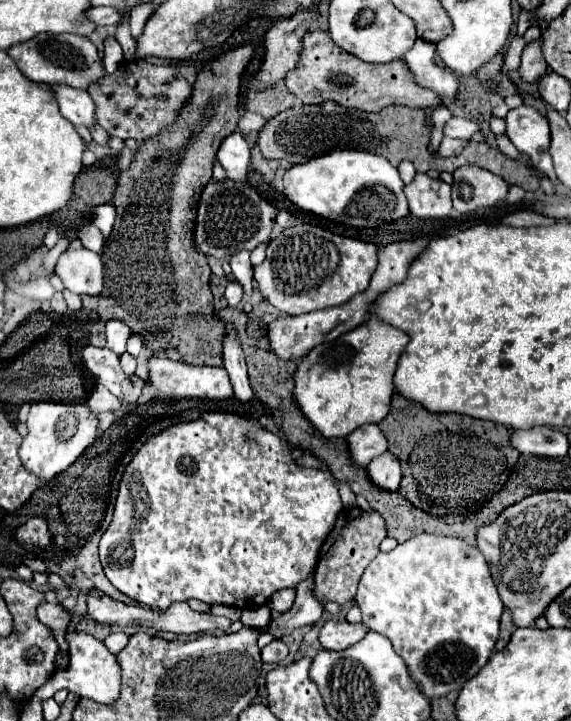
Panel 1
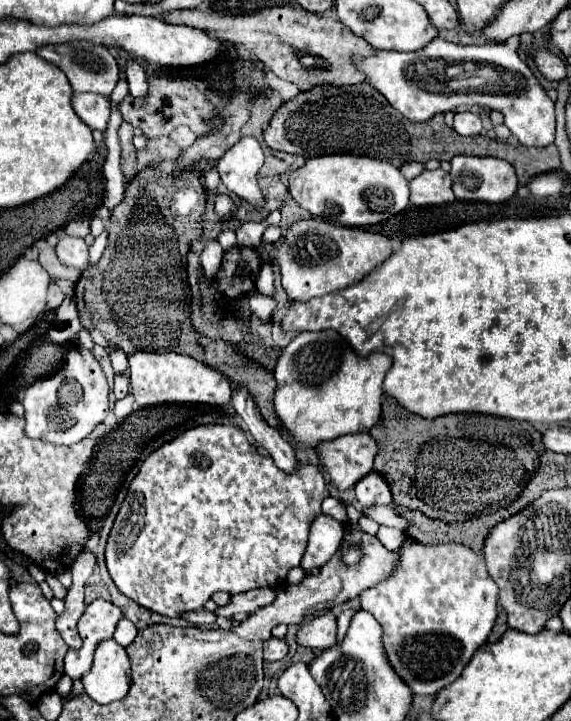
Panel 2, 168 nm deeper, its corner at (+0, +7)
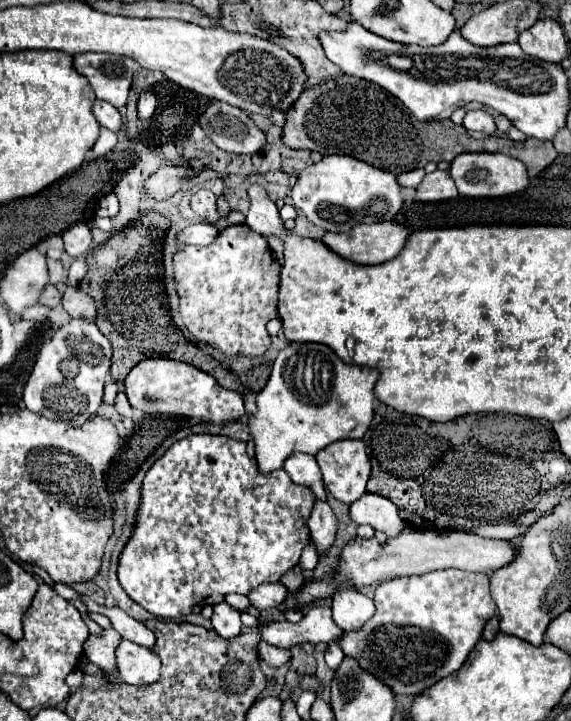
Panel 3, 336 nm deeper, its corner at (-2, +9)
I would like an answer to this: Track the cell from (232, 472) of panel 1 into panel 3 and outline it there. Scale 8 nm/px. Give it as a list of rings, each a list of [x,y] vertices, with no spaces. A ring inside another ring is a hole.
[[[210,434],[186,436],[180,442],[172,444],[164,452],[164,456],[160,460],[156,460],[156,464],[148,470],[148,474],[144,478],[142,504],[140,504],[140,512],[138,512],[138,526],[136,526],[136,532],[130,538],[130,542],[124,546],[122,556],[120,556],[120,564],[118,564],[120,584],[126,590],[126,594],[136,604],[140,604],[144,610],[148,610],[150,614],[154,614],[158,618],[172,620],[178,616],[200,612],[202,606],[206,606],[206,604],[218,604],[224,600],[226,594],[232,594],[232,592],[248,594],[250,590],[254,590],[256,586],[260,586],[264,582],[278,582],[286,570],[290,570],[298,564],[302,548],[310,540],[310,530],[306,526],[306,520],[310,518],[310,510],[312,510],[314,502],[316,502],[316,496],[312,492],[308,492],[308,488],[292,484],[286,470],[276,470],[276,472],[270,472],[266,476],[260,474],[256,470],[256,460],[248,458],[248,454],[246,454],[246,442],[232,440],[228,436],[210,436]]]

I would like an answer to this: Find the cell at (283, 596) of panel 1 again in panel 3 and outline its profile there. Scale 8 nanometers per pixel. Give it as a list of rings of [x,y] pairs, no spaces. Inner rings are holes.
[[[312,540],[304,546],[304,552],[300,556],[300,568],[302,570],[314,570],[316,564],[318,564],[318,552],[316,552],[316,546],[312,544]]]

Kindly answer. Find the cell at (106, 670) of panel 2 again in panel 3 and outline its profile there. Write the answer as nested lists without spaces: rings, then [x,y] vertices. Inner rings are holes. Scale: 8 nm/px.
[[[122,640],[118,650],[118,670],[116,674],[106,674],[108,682],[116,684],[134,684],[134,686],[144,686],[144,684],[154,684],[160,678],[160,658],[152,648],[138,646],[130,640]]]

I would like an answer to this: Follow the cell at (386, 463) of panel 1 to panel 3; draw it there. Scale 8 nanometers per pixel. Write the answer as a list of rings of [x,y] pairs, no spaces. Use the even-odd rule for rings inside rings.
[[[364,494],[350,506],[350,518],[356,524],[370,524],[374,530],[384,532],[386,538],[396,538],[404,530],[404,520],[398,516],[396,504],[378,494]]]

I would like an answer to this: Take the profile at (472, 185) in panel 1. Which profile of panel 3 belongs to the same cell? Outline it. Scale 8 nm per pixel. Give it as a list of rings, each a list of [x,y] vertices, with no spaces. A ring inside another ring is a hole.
[[[474,152],[474,154],[460,154],[454,158],[450,174],[456,182],[456,188],[462,196],[468,198],[498,198],[522,192],[528,186],[528,174],[520,160],[496,154],[496,152]]]

